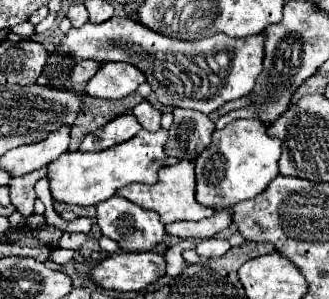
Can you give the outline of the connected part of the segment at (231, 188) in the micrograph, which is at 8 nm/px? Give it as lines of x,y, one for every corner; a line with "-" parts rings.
237,119
213,133
213,143
195,161
195,199
205,207
235,205
259,195
267,183
279,173
277,161
281,157
281,141
271,139
265,127
255,119

